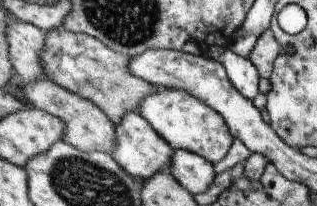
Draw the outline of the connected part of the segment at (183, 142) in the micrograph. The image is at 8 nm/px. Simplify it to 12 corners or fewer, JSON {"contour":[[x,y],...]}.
{"contour":[[158,87],[138,111],[175,150],[212,164],[234,137],[183,89]]}

